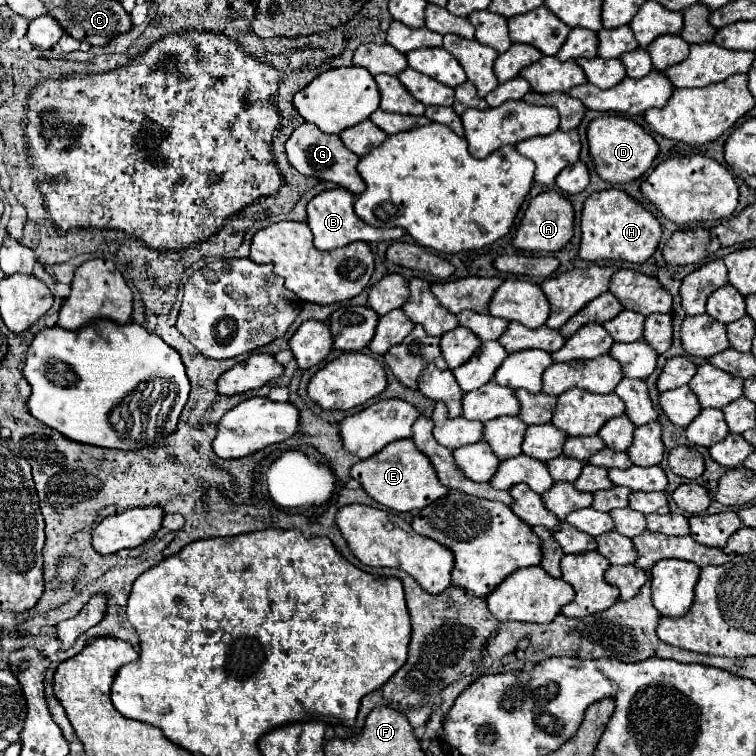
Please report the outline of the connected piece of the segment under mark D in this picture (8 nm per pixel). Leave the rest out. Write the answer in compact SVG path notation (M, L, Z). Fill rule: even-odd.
M600 116L592 120L588 126L588 146L598 176L612 184L624 184L640 178L646 174L658 154L656 140L634 120L622 116Z

